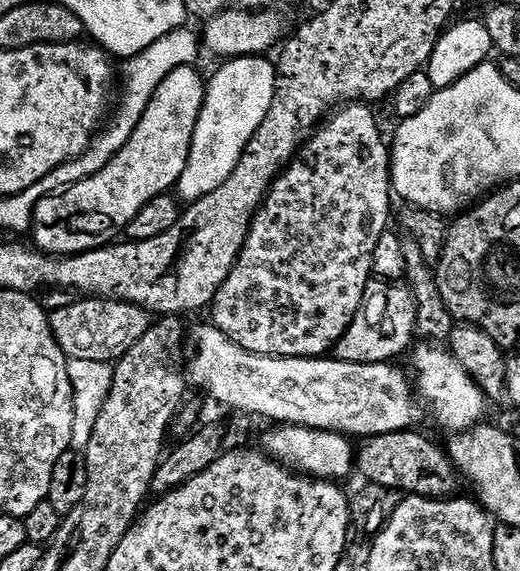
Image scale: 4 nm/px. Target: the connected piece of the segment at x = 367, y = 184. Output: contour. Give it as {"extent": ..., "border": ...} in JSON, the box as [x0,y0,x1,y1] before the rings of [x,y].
{"extent":[209,102,393,358],"border":[[[356,102],[343,107],[340,107],[338,111],[334,113],[312,135],[311,139],[307,141],[299,150],[299,155],[287,165],[287,168],[281,175],[279,175],[278,180],[275,181],[271,186],[270,192],[267,193],[267,199],[263,201],[263,204],[259,208],[259,213],[255,216],[255,221],[251,224],[251,229],[249,230],[249,238],[245,242],[245,246],[241,250],[241,254],[237,258],[237,262],[233,266],[233,270],[229,274],[229,278],[221,286],[221,290],[217,295],[215,295],[215,301],[209,306],[209,313],[211,312],[210,319],[213,321],[216,328],[220,328],[223,333],[227,335],[233,342],[237,342],[237,346],[241,346],[245,350],[249,350],[253,354],[261,354],[262,356],[309,356],[312,358],[323,358],[328,355],[334,349],[336,342],[342,338],[345,334],[345,330],[349,330],[349,326],[353,322],[353,318],[357,314],[357,310],[363,304],[363,295],[367,289],[367,283],[373,279],[373,273],[371,270],[371,263],[373,262],[373,250],[377,250],[377,238],[381,238],[381,234],[388,231],[389,225],[387,224],[390,220],[393,220],[393,212],[391,216],[391,200],[393,201],[393,189],[391,187],[391,154],[389,151],[388,141],[383,141],[383,132],[379,129],[379,124],[375,121],[375,116],[370,112],[368,105],[363,102]]]}

